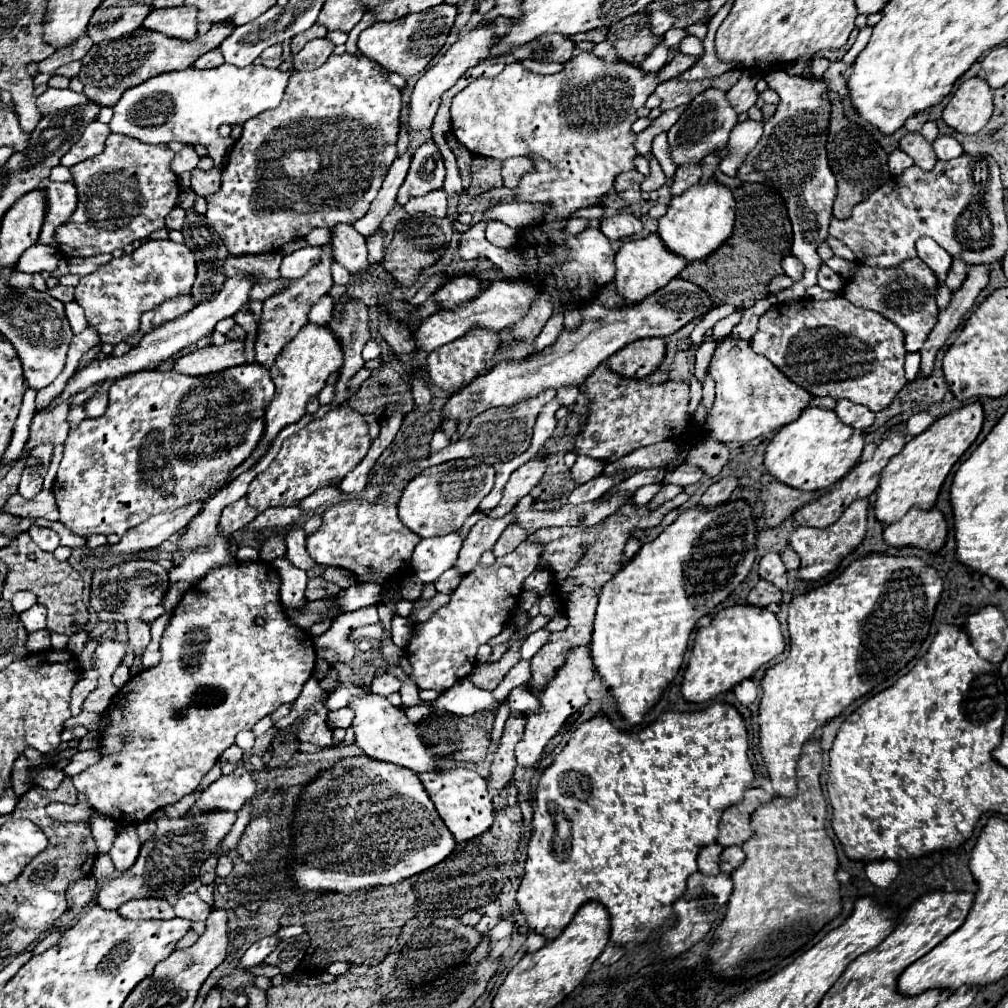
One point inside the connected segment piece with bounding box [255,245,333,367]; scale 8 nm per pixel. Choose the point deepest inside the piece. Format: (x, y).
(283, 314)

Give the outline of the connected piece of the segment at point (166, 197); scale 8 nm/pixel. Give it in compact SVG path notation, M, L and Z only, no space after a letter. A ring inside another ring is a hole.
M111 133L101 155L71 167L75 187L79 189L79 203L69 223L57 229L61 255L93 257L113 253L161 229L179 197L179 179L169 169L173 155L167 145L147 145L127 135Z

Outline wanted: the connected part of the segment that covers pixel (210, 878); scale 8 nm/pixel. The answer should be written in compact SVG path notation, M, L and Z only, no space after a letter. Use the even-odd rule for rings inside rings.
M209 855L205 861L203 861L203 865L201 865L201 881L203 883L213 883L215 881L215 867L217 867L217 859L219 859L219 855Z

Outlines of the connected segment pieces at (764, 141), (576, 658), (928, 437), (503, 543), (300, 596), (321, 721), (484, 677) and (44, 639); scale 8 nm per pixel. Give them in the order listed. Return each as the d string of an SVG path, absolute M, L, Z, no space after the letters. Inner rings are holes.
M771 67L765 71L765 81L773 91L779 93L781 103L777 113L765 123L765 133L757 147L743 159L737 177L741 181L771 183L785 199L793 223L791 253L805 265L805 277L791 289L779 291L775 297L779 303L793 303L805 297L805 289L817 285L817 273L823 265L821 257L817 255L817 247L829 237L829 221L833 219L831 205L837 195L837 185L825 151L831 103L823 99L827 83L821 79L793 77L779 67Z
M581 645L581 647L571 649L565 657L565 663L553 675L553 679L541 689L541 693L537 697L539 699L539 711L527 715L523 737L519 739L519 743L515 747L517 763L527 765L527 767L535 767L539 763L545 745L549 743L551 737L557 735L557 731L563 727L567 717L571 717L575 711L579 711L583 705L587 705L589 699L587 699L585 691L587 691L587 683L593 679L593 675L595 675L595 671L593 671L591 655L589 655L589 645Z
M969 403L961 409L955 409L941 419L937 419L927 431L913 437L899 455L895 455L887 467L881 471L877 501L875 501L875 517L891 525L899 521L911 507L919 507L923 511L933 509L939 489L949 475L951 467L959 461L959 457L971 447L971 443L981 433L983 425L983 407L981 403Z
M519 523L517 525L509 525L503 531L503 535L497 539L497 543L493 547L493 553L495 553L495 557L503 557L503 555L515 551L527 539L529 539L529 533Z
M279 557L275 561L271 561L271 565L277 569L277 573L281 575L281 601L285 607L303 607L303 603L307 603L305 597L305 587L307 587L307 573L297 569L295 565L291 565L285 557Z
M309 679L293 703L293 711L275 721L279 731L289 731L295 735L297 741L315 741L317 745L333 743L331 729L327 727L329 709L325 705L325 691L319 687L317 679Z
M525 637L519 639L517 643L513 643L499 663L477 663L471 671L471 683L479 689L493 691L503 681L503 677L511 671L511 667L519 663L519 659L521 659L519 649L521 649L523 641L525 641Z
M47 629L43 631L35 631L35 633L29 633L27 637L27 649L29 653L39 653L39 651L47 651L51 647L51 635Z

